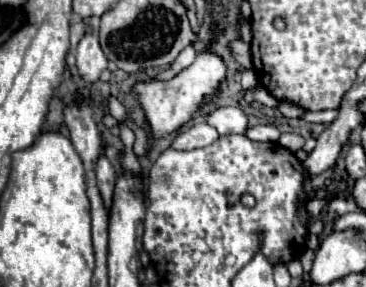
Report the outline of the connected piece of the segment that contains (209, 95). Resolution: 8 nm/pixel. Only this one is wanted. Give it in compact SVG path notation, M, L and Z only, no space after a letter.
M203 51L195 57L195 63L187 69L183 69L179 75L175 75L171 81L153 81L153 83L139 83L135 85L135 93L141 99L141 105L145 109L147 121L151 125L151 131L155 137L163 137L173 133L177 127L187 123L193 113L197 111L197 105L205 99L213 99L217 85L225 77L225 63L221 57L213 51Z

